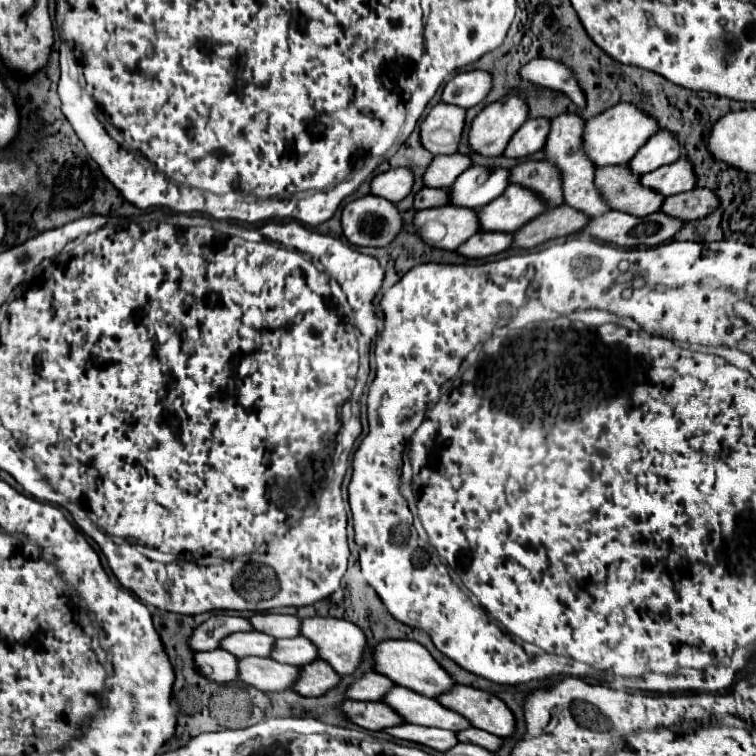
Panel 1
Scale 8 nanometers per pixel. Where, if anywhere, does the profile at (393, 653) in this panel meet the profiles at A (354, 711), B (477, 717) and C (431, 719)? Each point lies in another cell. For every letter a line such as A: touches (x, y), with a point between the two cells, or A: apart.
A: apart
B: touches (445, 691)
C: touches (415, 691)

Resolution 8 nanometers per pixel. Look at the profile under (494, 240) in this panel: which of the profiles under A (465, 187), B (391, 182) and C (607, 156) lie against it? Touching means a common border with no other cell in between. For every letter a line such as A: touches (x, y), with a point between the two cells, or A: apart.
A: apart
B: apart
C: apart

